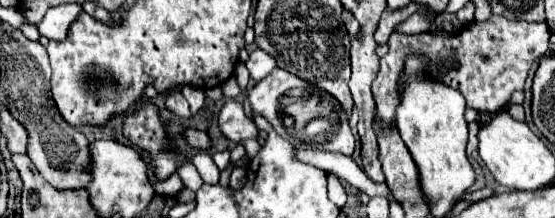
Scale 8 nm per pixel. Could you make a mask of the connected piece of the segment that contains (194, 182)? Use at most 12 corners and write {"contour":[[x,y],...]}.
{"contour":[[185,163],[178,169],[186,188],[197,192],[204,184],[195,166]]}

